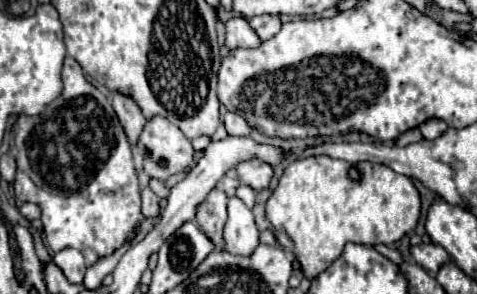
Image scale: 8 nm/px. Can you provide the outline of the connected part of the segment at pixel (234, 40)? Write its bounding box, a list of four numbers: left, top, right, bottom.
[225,17,263,49]

